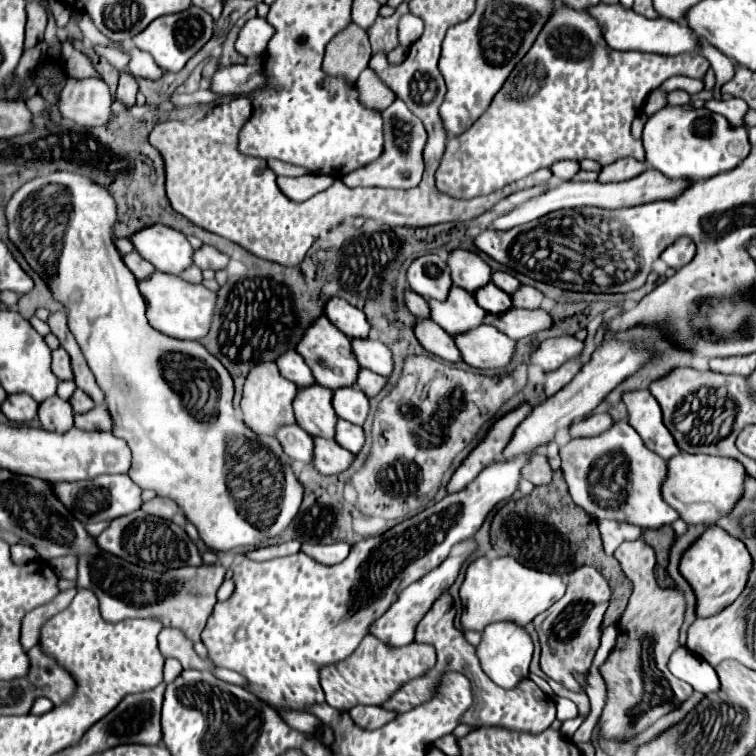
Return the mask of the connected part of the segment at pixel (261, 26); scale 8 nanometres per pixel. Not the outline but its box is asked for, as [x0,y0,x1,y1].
[236,16,274,59]

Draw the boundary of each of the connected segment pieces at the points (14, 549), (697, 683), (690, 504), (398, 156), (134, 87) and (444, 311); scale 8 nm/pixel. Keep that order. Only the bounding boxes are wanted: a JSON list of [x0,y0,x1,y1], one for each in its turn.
[[10,543,38,565],[668,649,720,695],[662,453,744,525],[342,99,426,189],[116,73,138,109],[430,287,486,335]]

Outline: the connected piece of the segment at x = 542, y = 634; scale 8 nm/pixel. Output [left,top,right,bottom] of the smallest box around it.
[534,567,610,693]

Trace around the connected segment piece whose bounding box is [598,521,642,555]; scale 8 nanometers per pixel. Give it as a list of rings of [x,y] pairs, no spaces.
[[[598,521],[598,527],[600,527],[600,535],[602,535],[604,549],[608,555],[612,555],[620,543],[642,537],[642,529],[628,523],[624,525],[616,521]]]

